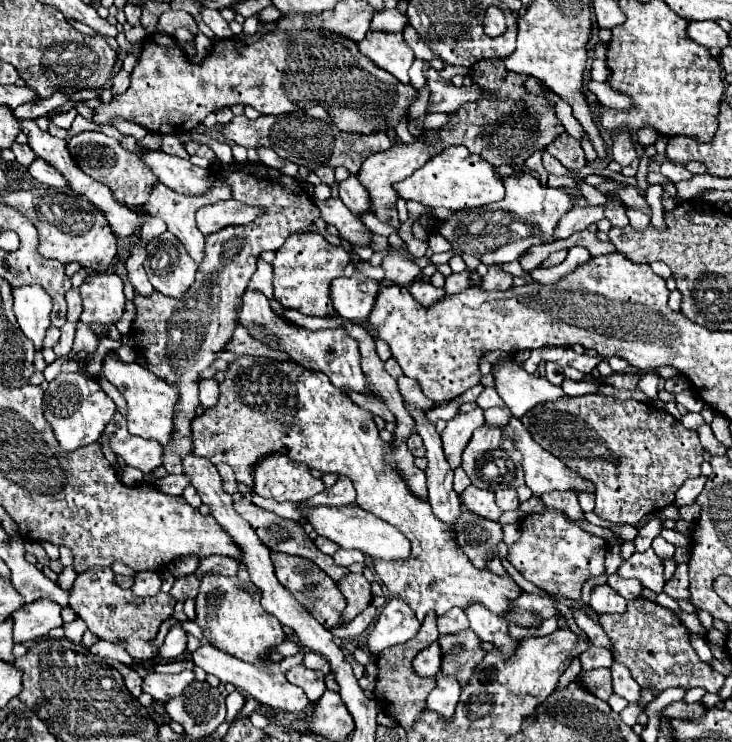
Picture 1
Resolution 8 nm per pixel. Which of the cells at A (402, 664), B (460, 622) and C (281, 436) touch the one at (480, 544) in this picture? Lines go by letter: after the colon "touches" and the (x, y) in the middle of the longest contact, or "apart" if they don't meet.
A: apart
B: apart
C: touches (467, 557)

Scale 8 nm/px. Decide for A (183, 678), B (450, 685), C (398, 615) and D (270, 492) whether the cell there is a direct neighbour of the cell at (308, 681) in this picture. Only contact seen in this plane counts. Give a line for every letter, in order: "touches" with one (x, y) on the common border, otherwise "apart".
A: apart
B: apart
C: apart
D: apart

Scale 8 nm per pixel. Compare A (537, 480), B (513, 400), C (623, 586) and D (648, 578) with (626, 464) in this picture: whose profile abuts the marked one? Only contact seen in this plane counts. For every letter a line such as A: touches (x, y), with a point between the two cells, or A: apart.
A: touches (556, 457)
B: touches (542, 403)
C: apart
D: apart

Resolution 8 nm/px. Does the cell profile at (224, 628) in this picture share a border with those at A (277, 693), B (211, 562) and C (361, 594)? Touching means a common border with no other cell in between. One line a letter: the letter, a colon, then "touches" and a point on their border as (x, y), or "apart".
A: touches (242, 659)
B: touches (217, 574)
C: apart

